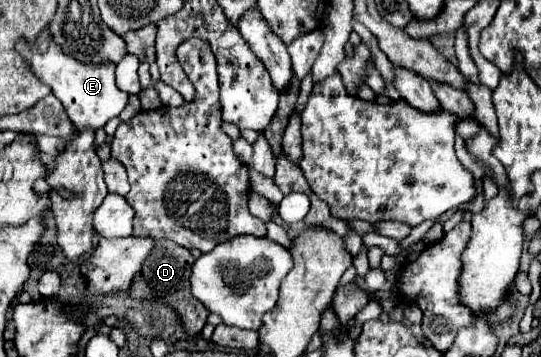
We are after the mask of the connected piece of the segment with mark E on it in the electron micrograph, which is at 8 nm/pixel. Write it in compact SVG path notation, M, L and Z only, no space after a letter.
M43 31L37 41L33 45L21 41L17 43L17 51L21 55L25 55L25 59L29 61L33 73L53 89L53 95L61 101L61 105L65 107L67 117L71 119L71 123L83 131L83 129L101 129L105 127L105 123L111 117L117 117L123 107L127 105L127 93L119 91L115 85L115 67L113 65L81 65L79 61L71 59L69 55L65 55L55 43L53 39L49 39L49 33Z

